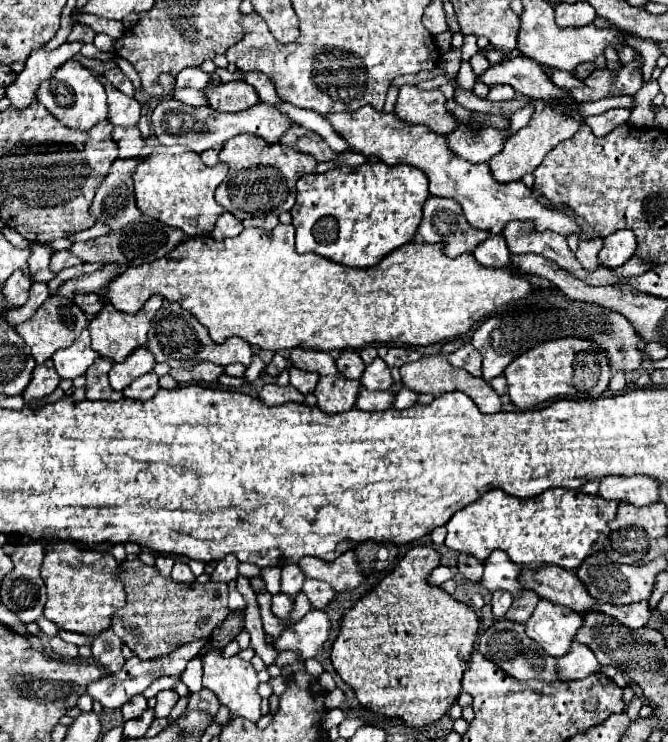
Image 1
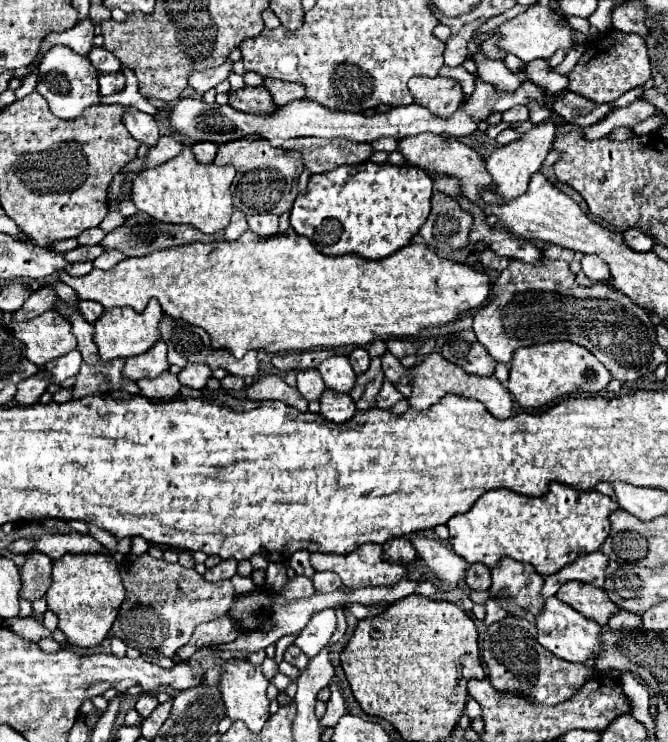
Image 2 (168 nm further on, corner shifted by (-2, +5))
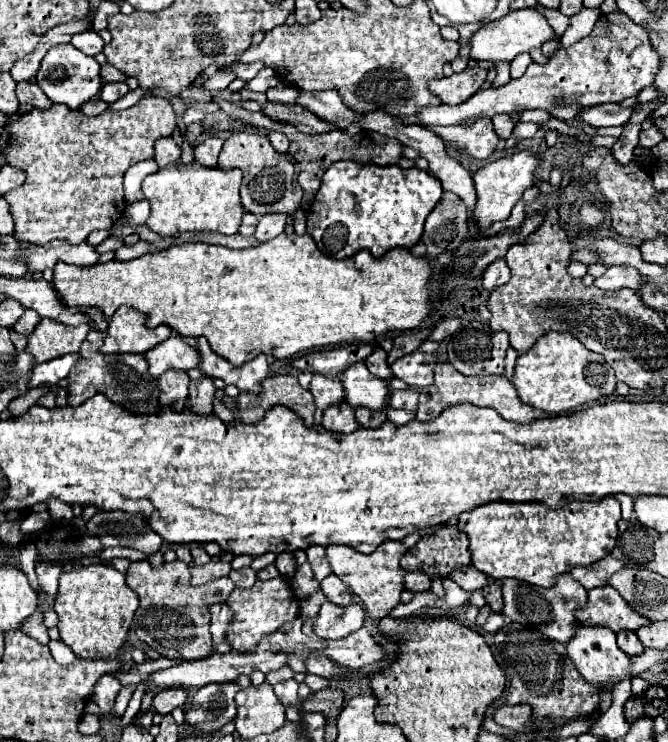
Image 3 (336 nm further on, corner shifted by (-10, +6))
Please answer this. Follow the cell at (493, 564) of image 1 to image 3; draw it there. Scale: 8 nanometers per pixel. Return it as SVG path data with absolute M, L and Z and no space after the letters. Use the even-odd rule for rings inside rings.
M564 573L564 575L556 575L554 585L548 589L532 587L528 583L520 583L518 579L504 579L502 581L502 595L504 595L502 615L510 617L516 623L538 627L546 637L566 643L572 637L570 627L576 623L574 609L584 605L586 589L576 579L572 579L570 573Z

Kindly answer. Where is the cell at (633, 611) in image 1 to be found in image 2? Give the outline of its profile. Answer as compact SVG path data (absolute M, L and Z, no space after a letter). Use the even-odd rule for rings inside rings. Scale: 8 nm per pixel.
M618 610L610 622L608 622L608 628L610 630L636 630L640 626L640 616L632 614L632 612L626 612L626 610Z

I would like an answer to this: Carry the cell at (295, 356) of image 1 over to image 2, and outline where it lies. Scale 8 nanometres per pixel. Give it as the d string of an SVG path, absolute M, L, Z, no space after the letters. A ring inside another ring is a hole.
M342 354L324 360L318 370L320 370L322 378L324 378L326 388L330 388L330 390L348 394L356 384L356 374L354 374L348 358L342 356Z

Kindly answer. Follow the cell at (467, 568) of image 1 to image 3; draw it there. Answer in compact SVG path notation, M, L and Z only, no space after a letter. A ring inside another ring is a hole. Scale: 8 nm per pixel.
M490 579L490 583L482 589L484 597L486 597L486 603L490 605L492 611L502 611L502 591L500 591L500 583L496 579Z

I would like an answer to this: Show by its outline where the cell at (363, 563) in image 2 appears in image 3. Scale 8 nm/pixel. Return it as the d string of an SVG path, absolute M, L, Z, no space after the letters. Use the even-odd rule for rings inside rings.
M384 541L374 553L364 555L352 551L346 545L330 545L326 547L326 557L330 561L332 571L358 595L364 603L366 613L372 619L382 619L388 611L400 603L400 593L404 591L404 575L406 571L400 567L400 555L404 555L408 547L402 541Z

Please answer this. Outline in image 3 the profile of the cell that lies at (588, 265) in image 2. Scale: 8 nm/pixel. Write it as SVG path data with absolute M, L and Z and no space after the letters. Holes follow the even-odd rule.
M612 265L606 269L606 273L602 277L598 277L594 281L596 287L600 289L622 289L622 287L628 287L628 289L638 289L638 285L642 283L638 271L634 267L628 267L628 265Z

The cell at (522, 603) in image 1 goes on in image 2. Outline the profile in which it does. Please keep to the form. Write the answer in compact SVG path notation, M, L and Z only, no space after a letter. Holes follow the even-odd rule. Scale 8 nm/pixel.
M600 550L584 554L584 556L576 558L574 562L570 562L568 566L564 566L562 570L558 570L556 574L550 574L546 578L542 594L544 594L544 598L550 598L558 592L558 588L564 582L570 582L570 580L580 580L580 582L588 582L588 584L592 582L594 586L602 586L606 566L608 566L608 556L604 556Z

